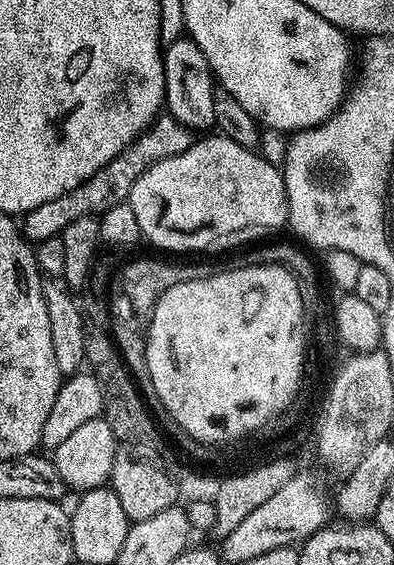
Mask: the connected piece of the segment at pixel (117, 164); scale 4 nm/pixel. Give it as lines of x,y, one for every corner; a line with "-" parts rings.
160,116
147,127
142,134
138,134
125,149
120,152
105,168
101,168
85,184
73,188
65,196
57,200
49,200
49,204
41,204
37,208
27,211
21,218
23,237
32,244
38,244
62,235
73,220
81,220
81,216
101,216
109,208
128,201
133,184
137,184
137,176
145,172
157,160
165,160
174,154
185,152
195,140
193,131
185,124
170,116

